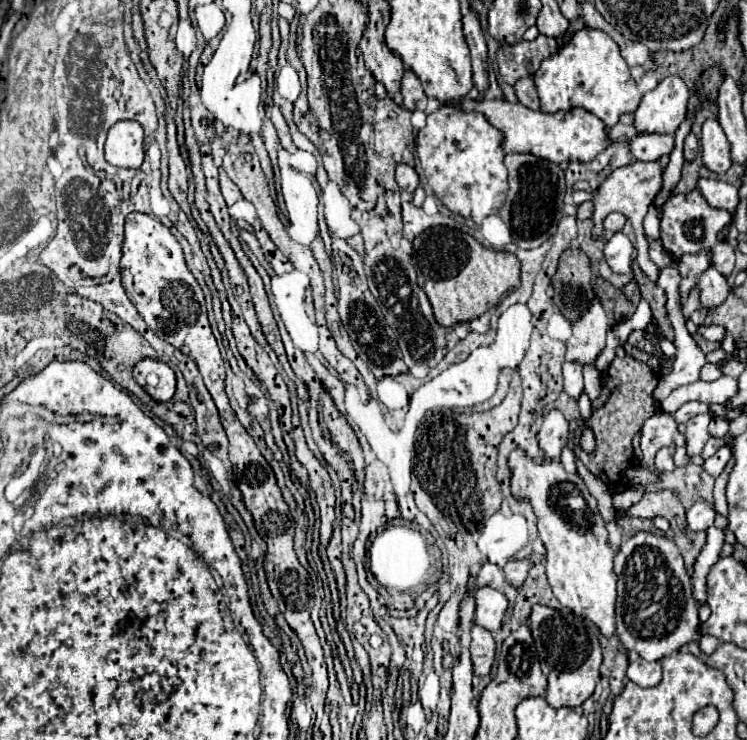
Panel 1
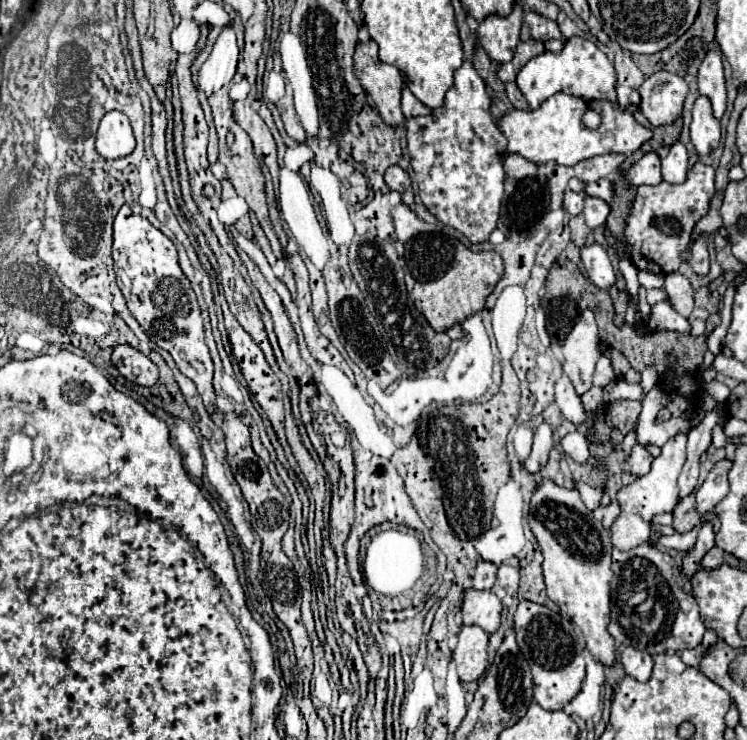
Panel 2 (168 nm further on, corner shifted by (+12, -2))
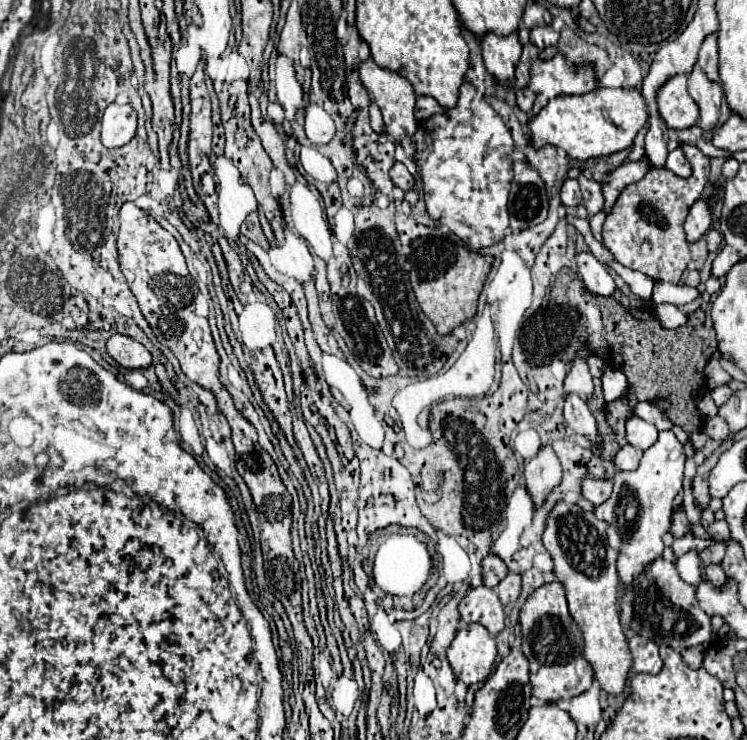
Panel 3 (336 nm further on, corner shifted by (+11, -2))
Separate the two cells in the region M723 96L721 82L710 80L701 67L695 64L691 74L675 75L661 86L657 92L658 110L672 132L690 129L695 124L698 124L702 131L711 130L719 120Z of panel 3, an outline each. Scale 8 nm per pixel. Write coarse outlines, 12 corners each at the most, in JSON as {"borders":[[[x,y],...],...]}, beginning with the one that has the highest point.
{"borders":[[[695,64],[688,93],[702,131],[715,128],[724,96],[721,82]],[[688,74],[657,92],[670,130],[698,124],[699,107],[688,93]]]}

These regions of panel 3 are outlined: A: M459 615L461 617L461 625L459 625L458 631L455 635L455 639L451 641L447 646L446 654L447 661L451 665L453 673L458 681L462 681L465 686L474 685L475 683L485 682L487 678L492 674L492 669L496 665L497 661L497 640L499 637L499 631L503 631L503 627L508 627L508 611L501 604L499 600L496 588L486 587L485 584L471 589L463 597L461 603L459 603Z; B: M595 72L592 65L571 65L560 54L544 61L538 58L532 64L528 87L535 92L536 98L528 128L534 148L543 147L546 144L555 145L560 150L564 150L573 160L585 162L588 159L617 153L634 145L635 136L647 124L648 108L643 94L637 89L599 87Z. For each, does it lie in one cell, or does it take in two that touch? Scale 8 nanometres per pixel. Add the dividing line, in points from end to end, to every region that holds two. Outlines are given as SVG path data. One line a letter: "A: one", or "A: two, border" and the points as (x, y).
A: two, border (461, 623), (478, 622), (497, 637)
B: two, border (598, 86), (581, 94), (555, 96), (539, 112), (531, 117)

